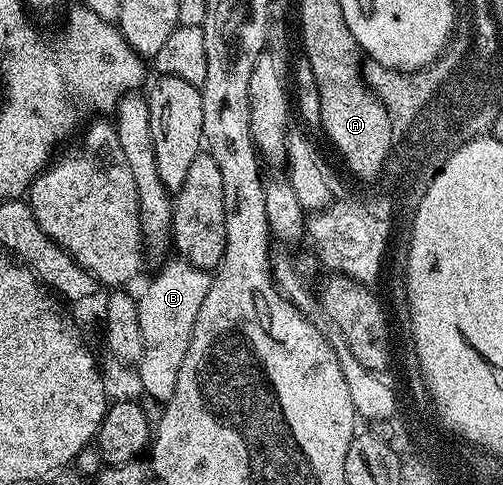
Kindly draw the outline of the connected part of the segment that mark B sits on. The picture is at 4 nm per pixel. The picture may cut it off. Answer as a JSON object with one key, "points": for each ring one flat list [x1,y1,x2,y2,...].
{"points":[[169,257,160,264,157,276,145,287,145,292,137,299,139,333,143,335,143,353,136,370,142,381,146,396,167,401,175,393,175,381,179,365,189,348,193,326,199,313,199,305,207,295,211,282,208,270,201,270,184,257]]}

